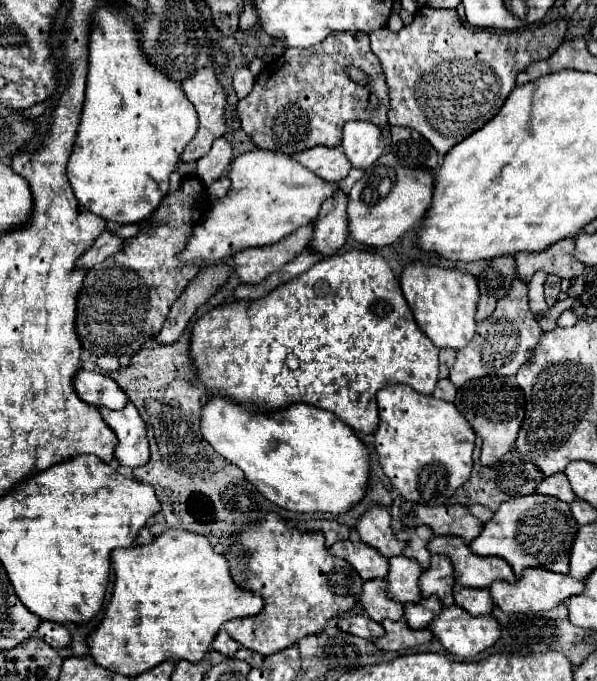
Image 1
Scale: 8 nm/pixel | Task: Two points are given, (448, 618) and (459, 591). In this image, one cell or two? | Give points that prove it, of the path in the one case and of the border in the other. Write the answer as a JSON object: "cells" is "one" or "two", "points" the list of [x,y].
{"cells":"two","points":[[455,605],[457,607],[460,606],[461,609],[466,610],[466,612],[468,614],[471,614],[472,616],[485,616],[492,613]]}

